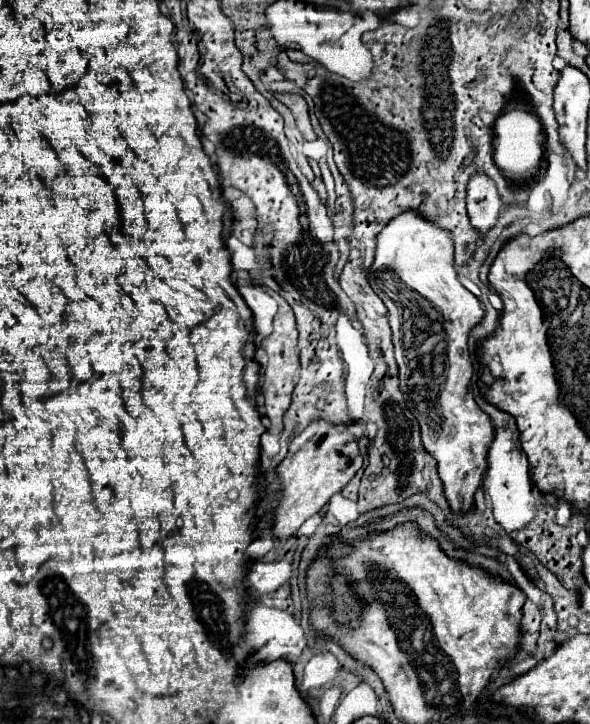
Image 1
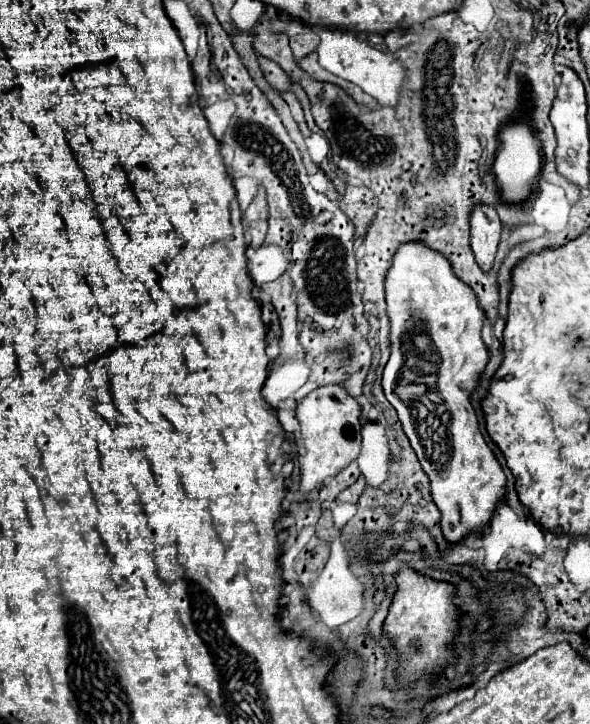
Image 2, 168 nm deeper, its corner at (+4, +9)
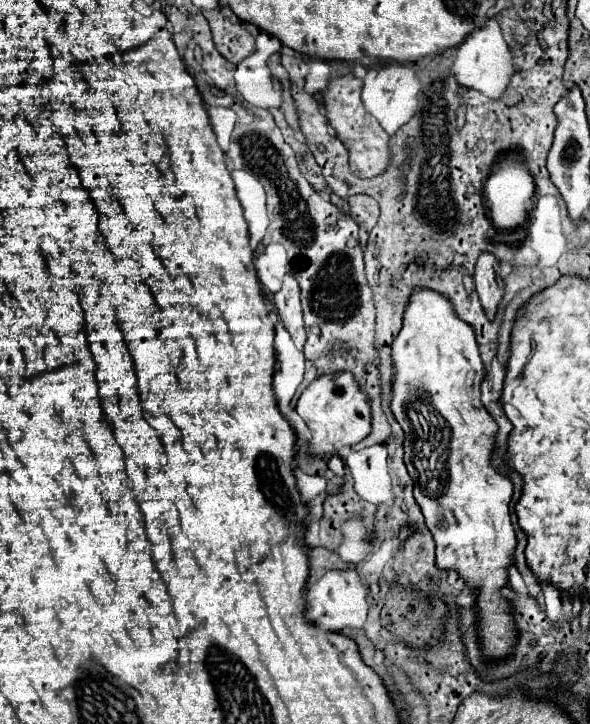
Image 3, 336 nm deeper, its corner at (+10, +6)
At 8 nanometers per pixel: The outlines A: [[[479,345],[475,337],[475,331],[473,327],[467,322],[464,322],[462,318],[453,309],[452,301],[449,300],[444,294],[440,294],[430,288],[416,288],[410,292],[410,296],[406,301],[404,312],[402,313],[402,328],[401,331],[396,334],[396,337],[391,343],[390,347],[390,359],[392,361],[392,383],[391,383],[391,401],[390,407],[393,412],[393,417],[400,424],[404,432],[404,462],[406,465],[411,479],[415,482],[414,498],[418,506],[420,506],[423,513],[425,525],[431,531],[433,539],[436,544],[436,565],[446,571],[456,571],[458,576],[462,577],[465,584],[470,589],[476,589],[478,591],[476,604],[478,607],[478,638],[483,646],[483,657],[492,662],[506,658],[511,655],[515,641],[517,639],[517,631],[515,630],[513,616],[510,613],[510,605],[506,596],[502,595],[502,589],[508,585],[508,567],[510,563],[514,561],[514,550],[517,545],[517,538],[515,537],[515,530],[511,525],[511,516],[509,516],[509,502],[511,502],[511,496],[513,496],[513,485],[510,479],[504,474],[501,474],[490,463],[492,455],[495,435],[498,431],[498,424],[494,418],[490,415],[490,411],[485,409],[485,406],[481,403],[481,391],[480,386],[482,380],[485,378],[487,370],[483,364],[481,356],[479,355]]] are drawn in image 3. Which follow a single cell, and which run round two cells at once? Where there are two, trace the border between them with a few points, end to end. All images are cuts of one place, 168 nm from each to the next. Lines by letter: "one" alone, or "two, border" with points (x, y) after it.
A: one

